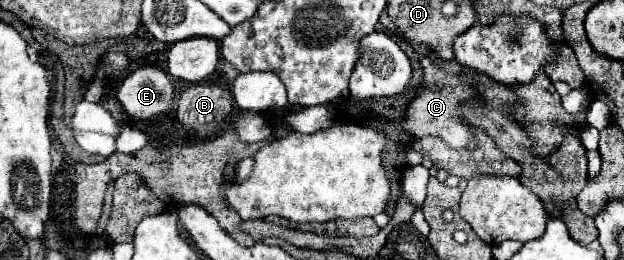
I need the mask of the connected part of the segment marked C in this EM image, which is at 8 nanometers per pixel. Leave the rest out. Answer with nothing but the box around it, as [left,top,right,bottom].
[402,57,474,149]

